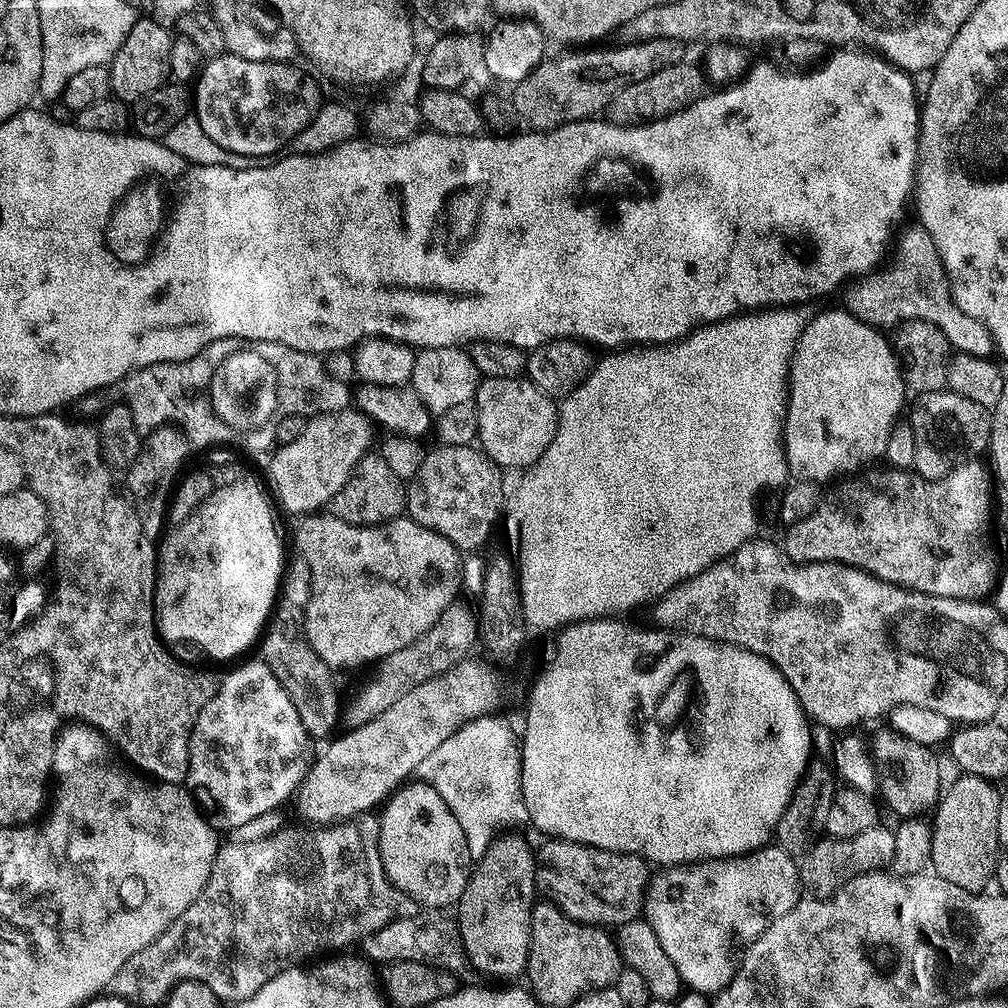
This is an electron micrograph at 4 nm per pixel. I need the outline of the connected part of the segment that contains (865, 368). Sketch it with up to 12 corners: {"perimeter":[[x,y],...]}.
{"perimeter":[[805,323],[784,457],[824,486],[883,457],[906,408],[893,341]]}

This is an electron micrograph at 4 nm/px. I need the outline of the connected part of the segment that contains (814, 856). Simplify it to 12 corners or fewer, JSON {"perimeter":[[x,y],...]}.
{"perimeter":[[895,831],[821,838],[799,861],[813,897],[891,865]]}

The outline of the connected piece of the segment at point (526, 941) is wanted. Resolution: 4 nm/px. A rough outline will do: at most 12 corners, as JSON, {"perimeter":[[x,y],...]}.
{"perimeter":[[501,837],[455,905],[467,963],[523,977],[534,848]]}

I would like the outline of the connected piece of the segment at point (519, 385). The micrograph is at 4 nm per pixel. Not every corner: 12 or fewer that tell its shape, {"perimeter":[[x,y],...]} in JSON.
{"perimeter":[[483,377],[478,444],[501,470],[554,442],[558,404],[527,378]]}

